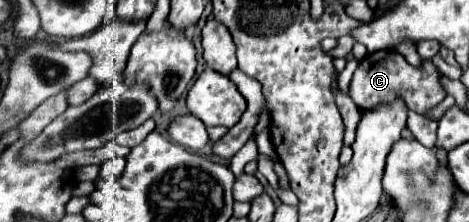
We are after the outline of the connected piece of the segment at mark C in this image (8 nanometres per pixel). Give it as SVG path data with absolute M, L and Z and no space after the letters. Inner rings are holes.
M393 49L369 53L357 67L351 85L349 85L349 97L355 101L357 107L371 109L383 103L391 103L393 99L403 99L405 105L415 113L427 113L431 107L435 107L443 97L445 91L439 83L439 71L431 61L423 61L421 69L411 67L405 57Z

